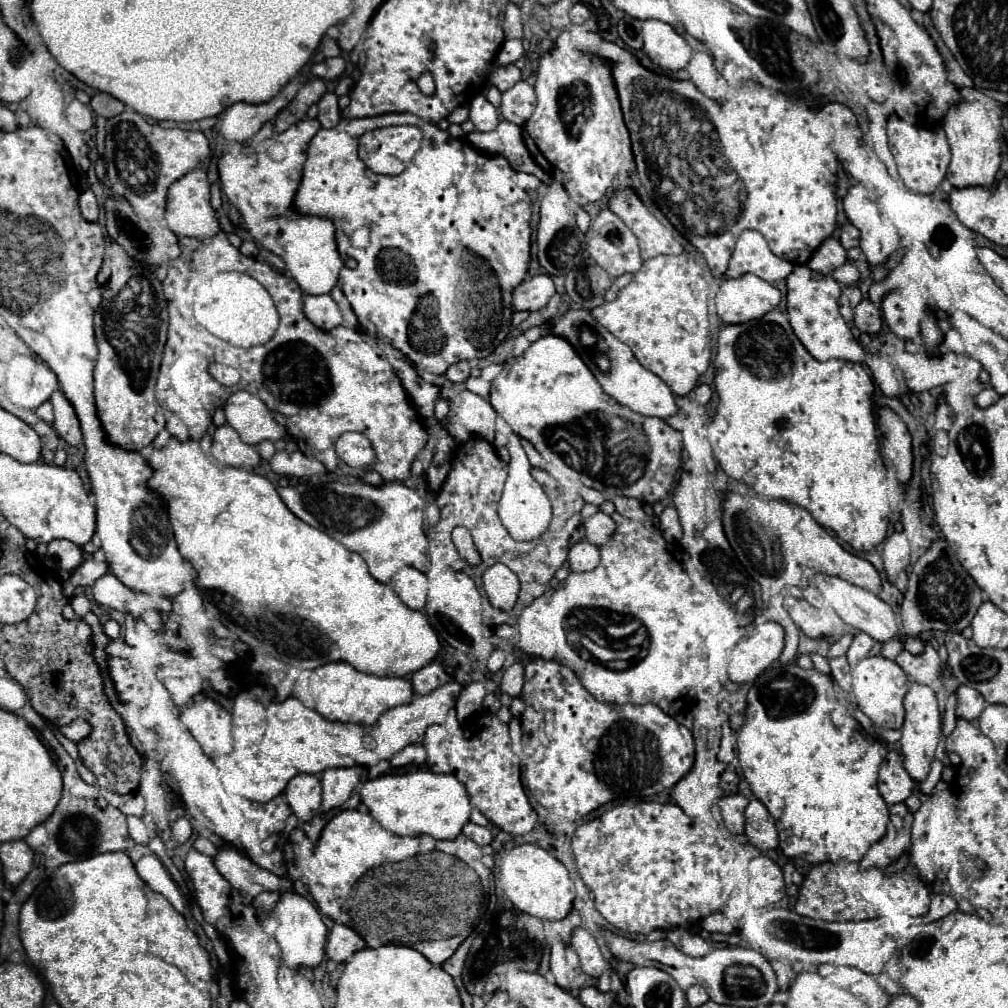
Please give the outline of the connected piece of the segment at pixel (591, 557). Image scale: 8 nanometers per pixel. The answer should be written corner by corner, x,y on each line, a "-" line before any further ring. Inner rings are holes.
578,541
570,547
570,557
568,557
570,571
578,571
578,573
592,571
598,565
598,561
600,561
600,555
596,545
588,541

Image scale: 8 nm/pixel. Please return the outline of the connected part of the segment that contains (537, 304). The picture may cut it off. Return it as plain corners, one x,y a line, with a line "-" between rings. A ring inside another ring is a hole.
534,275
514,289
512,311
538,311
548,303
554,291
554,283
548,275

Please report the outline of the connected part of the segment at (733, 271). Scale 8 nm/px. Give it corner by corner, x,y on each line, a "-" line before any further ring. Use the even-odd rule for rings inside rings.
744,231
736,241
736,251
726,269
728,279
752,273
768,283
786,279
794,271
794,265
776,257
766,239
758,231

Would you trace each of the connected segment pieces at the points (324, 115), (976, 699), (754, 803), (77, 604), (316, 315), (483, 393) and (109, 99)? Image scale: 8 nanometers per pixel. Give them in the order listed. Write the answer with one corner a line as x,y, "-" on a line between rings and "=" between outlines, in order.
324,93
324,97
318,101
318,121
322,127
334,127
340,119
338,111
338,97
334,93
=
958,685
956,689
956,699
958,699
958,707
956,707
956,715
966,719
966,721
972,721
976,717
980,717
980,713
984,711
986,703
982,699
982,695
968,687
968,685
=
750,799
746,807
746,835
762,851
778,847
778,827
760,799
=
76,595
76,597
70,601
70,605
72,605
72,609
76,611
78,617
84,617
84,615
90,611
90,603
88,603
86,595
=
308,295
304,303
306,317
320,329
332,331
342,325
342,311
330,295
=
468,377
466,379
466,389
468,391
472,391
472,393
476,393
476,395
480,395
480,397
488,397
488,393
490,393
490,383
488,381
484,381
482,377
=
96,93
96,95
92,97
90,107
92,107
92,111
94,111
96,115
104,115
104,117
108,117
108,119
114,117
114,115
120,115
120,113
126,109
126,105
124,105
122,101
114,99
114,97
108,95
108,93

